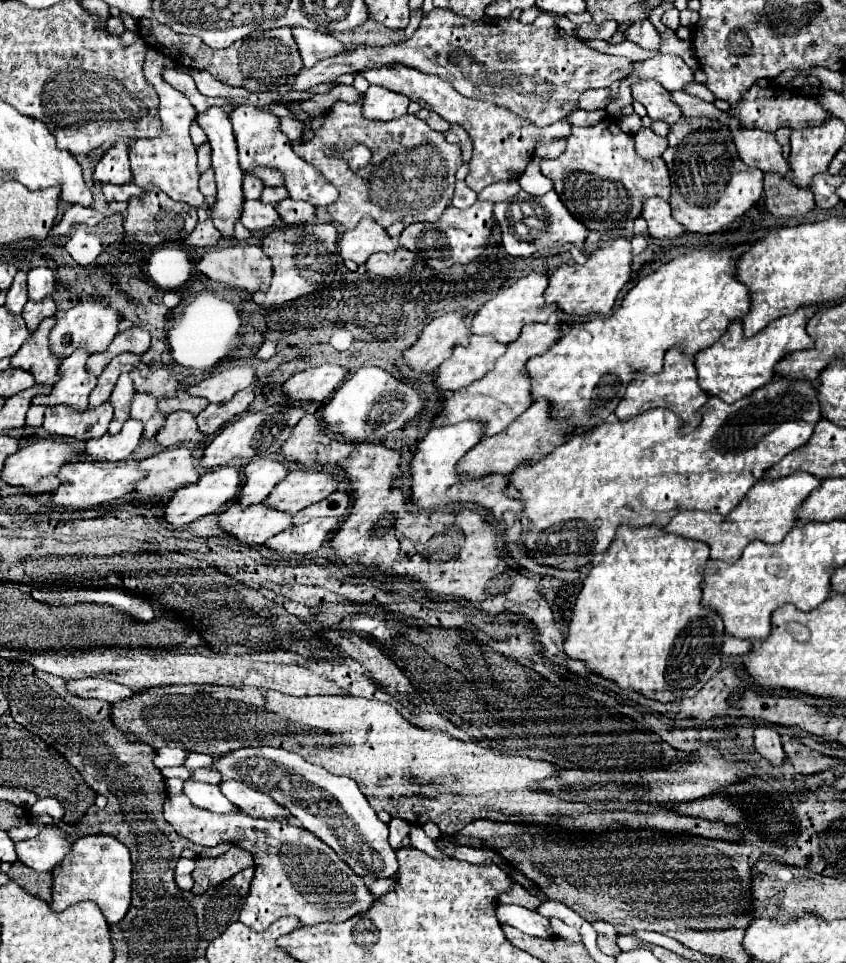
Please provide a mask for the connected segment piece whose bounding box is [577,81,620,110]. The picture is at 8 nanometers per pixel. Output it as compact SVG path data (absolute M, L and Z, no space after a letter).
M617 81L607 88L587 90L585 94L579 96L577 108L579 108L579 110L605 110L607 104L617 96L619 85L620 82Z

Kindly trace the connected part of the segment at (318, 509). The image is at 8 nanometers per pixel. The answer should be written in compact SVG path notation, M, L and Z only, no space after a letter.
M333 492L325 500L303 508L303 512L297 512L293 516L293 526L305 524L305 522L309 522L311 518L317 518L317 516L343 518L347 514L347 510L349 510L349 496L347 496L347 492Z

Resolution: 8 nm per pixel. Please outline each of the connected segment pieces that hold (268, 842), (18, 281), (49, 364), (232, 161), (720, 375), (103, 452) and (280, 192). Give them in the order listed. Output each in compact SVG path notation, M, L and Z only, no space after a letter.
M185 794L169 796L163 814L177 834L195 844L215 846L219 842L229 842L253 854L255 876L241 908L241 922L253 930L267 930L269 924L281 916L297 916L303 926L345 922L347 918L365 912L375 902L371 892L367 892L363 878L355 876L327 844L305 828L289 822L255 820L241 812L213 814L191 806Z
M19 272L15 276L15 282L13 286L9 288L7 292L7 302L5 302L5 308L11 310L11 314L21 314L25 302L27 302L27 274L25 272Z
M55 316L51 320L43 320L37 332L27 340L27 344L11 358L11 368L27 370L35 376L35 384L53 386L59 380L59 360L51 356L47 348L47 332L53 328Z
M209 108L205 114L197 116L197 122L201 128L207 132L207 138L213 148L213 170L215 170L215 180L217 180L217 202L211 206L211 220L215 228L221 232L223 238L233 238L235 236L235 222L241 220L243 216L243 170L239 166L239 156L237 156L237 144L235 136L231 132L231 122L229 116L223 112L223 108Z
M799 308L793 314L777 318L753 338L745 338L741 322L733 322L713 346L709 346L707 350L695 356L695 368L699 372L699 386L703 388L705 394L717 396L727 404L749 396L753 390L773 380L773 374L775 374L773 368L779 360L783 360L787 354L795 350L811 348L813 340L805 332L805 322L807 322L805 308Z
M129 418L123 424L123 430L119 434L115 434L115 436L105 434L105 436L101 436L97 440L87 440L85 452L93 460L101 460L101 462L127 460L131 456L131 452L139 446L141 432L143 432L143 424Z
M267 186L261 194L261 202L265 202L265 204L277 204L283 198L287 198L287 188L285 186L277 186L277 188Z

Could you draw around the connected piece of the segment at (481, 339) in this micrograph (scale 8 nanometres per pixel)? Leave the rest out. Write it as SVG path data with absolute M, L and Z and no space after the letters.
M471 336L469 338L469 344L467 346L455 346L453 348L453 356L443 364L439 366L439 370L435 372L435 386L437 390L459 390L459 388L465 388L469 386L473 380L479 380L483 378L497 362L499 356L503 356L507 346L503 344L495 344L495 340L491 340L491 336Z

